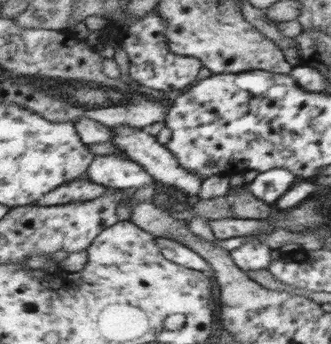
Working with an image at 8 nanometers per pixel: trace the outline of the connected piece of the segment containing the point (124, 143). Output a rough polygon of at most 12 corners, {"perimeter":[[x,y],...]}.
{"perimeter":[[117,126],[111,141],[154,179],[197,197],[204,178],[157,137]]}

